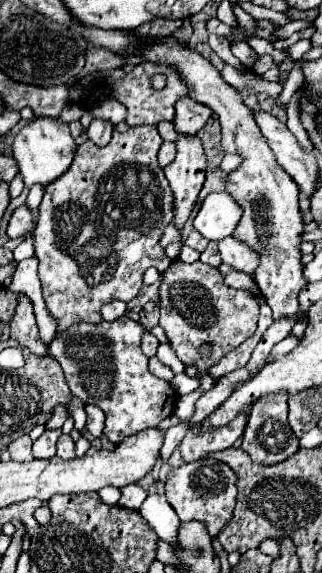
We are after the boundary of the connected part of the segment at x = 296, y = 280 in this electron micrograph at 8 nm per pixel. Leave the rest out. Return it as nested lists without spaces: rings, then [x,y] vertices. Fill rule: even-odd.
[[[168,37],[166,43],[154,43],[142,47],[142,55],[148,61],[156,61],[156,65],[176,65],[184,75],[188,85],[188,93],[202,105],[210,107],[222,125],[222,149],[226,153],[238,153],[244,157],[244,165],[232,171],[226,181],[226,191],[240,203],[244,215],[240,225],[234,231],[234,237],[246,243],[260,255],[260,265],[254,271],[254,281],[260,287],[266,303],[272,309],[274,321],[284,317],[300,315],[298,293],[306,285],[302,275],[302,253],[300,253],[300,237],[304,233],[302,213],[298,209],[298,185],[296,181],[278,165],[274,153],[270,151],[266,139],[262,137],[252,111],[242,103],[240,93],[222,79],[222,75],[198,53],[182,47]],[[252,119],[252,121],[246,121]]]

